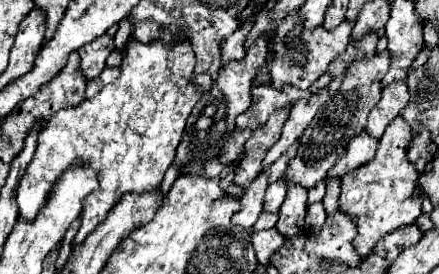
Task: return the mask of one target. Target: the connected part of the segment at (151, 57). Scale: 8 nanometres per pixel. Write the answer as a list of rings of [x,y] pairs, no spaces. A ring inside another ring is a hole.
[[[130,41],[122,53],[120,77],[78,107],[54,113],[50,125],[40,131],[38,147],[18,187],[18,219],[34,221],[60,175],[76,161],[96,173],[100,187],[82,201],[80,229],[72,239],[72,249],[84,243],[126,193],[158,189],[170,161],[174,161],[186,119],[204,93],[202,87],[192,83],[192,69],[194,53],[186,41],[176,45]]]

